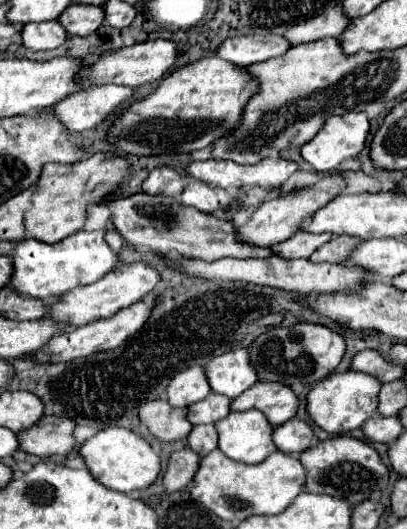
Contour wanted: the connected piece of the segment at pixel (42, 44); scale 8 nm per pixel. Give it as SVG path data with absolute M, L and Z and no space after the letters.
M57 20L39 22L39 24L25 24L21 30L23 46L29 50L51 50L61 46L67 40L63 26Z

